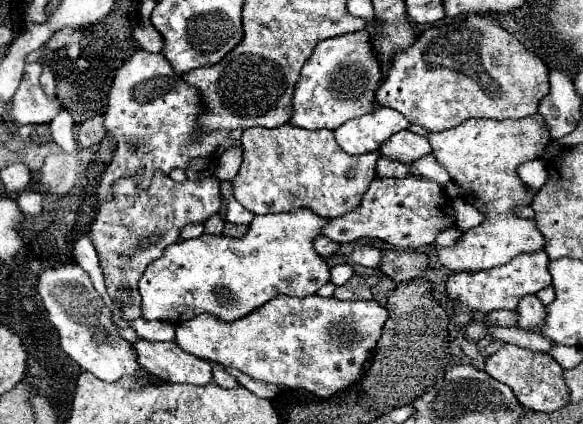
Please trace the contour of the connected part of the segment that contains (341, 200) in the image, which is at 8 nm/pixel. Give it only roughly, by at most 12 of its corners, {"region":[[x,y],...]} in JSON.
{"region":[[330,129],[242,133],[232,195],[256,215],[360,205],[380,151]]}

